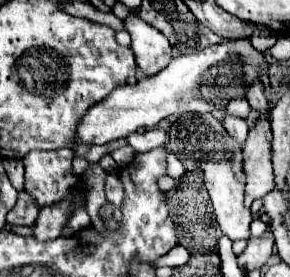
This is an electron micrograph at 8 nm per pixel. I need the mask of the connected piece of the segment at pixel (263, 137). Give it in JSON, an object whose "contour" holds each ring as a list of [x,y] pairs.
{"contour":[[[260,116],[250,128],[248,140],[244,144],[244,172],[246,172],[246,196],[264,198],[274,190],[272,162],[270,162],[270,118]]]}

